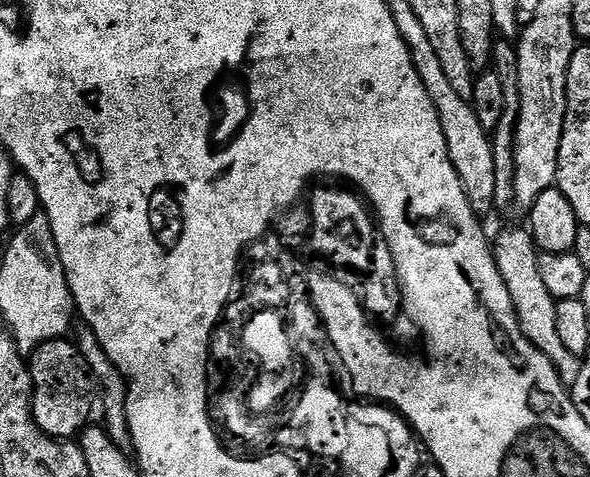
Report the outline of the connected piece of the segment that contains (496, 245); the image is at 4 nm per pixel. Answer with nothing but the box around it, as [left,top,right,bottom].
[492,227,566,357]

